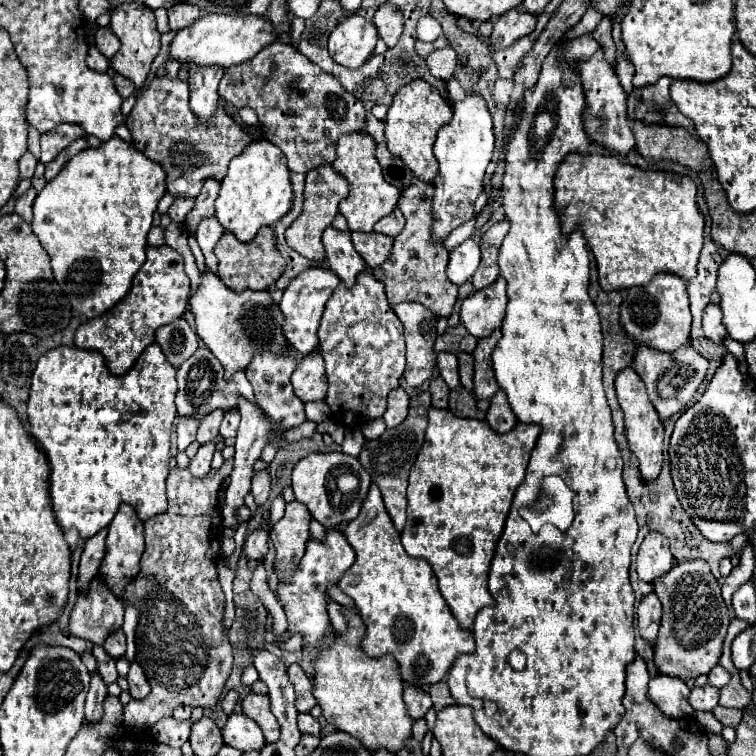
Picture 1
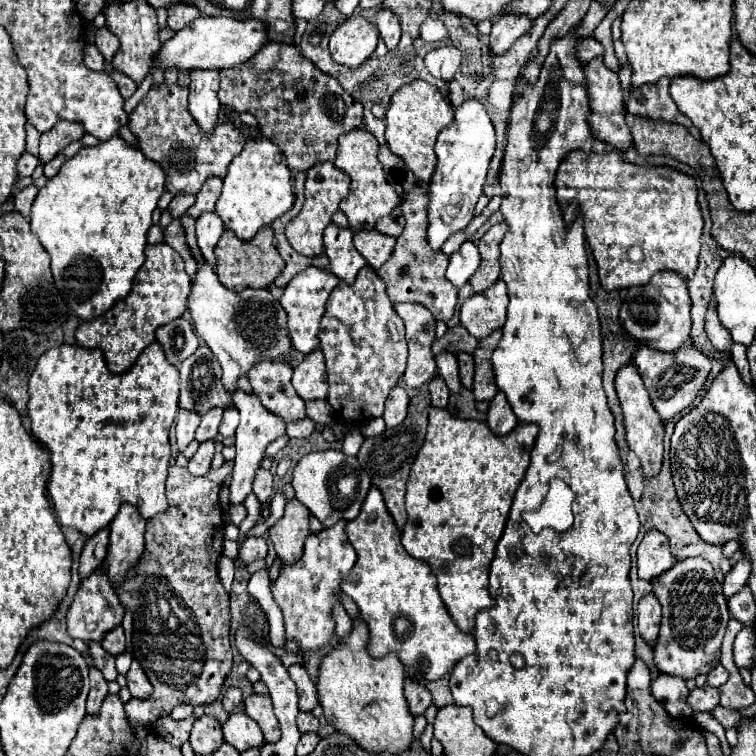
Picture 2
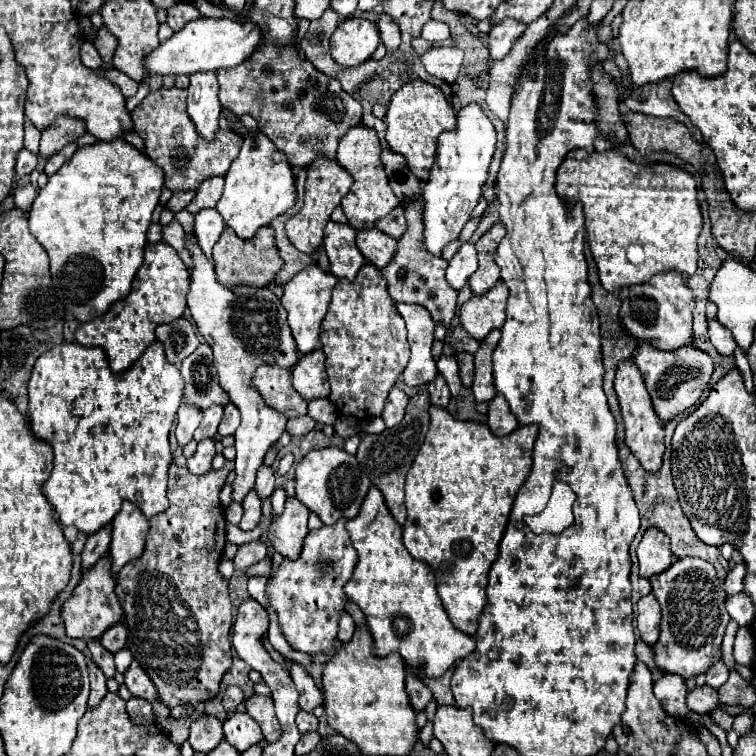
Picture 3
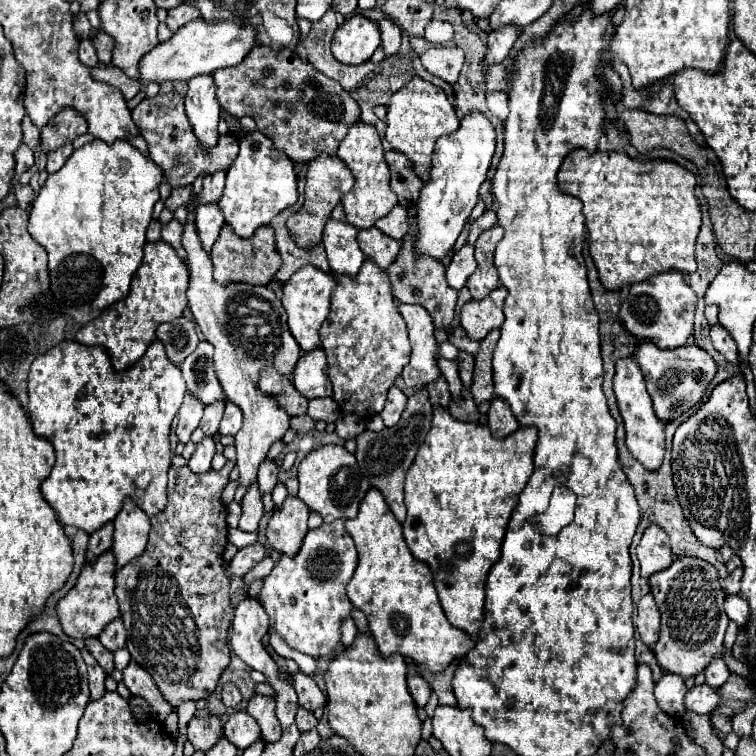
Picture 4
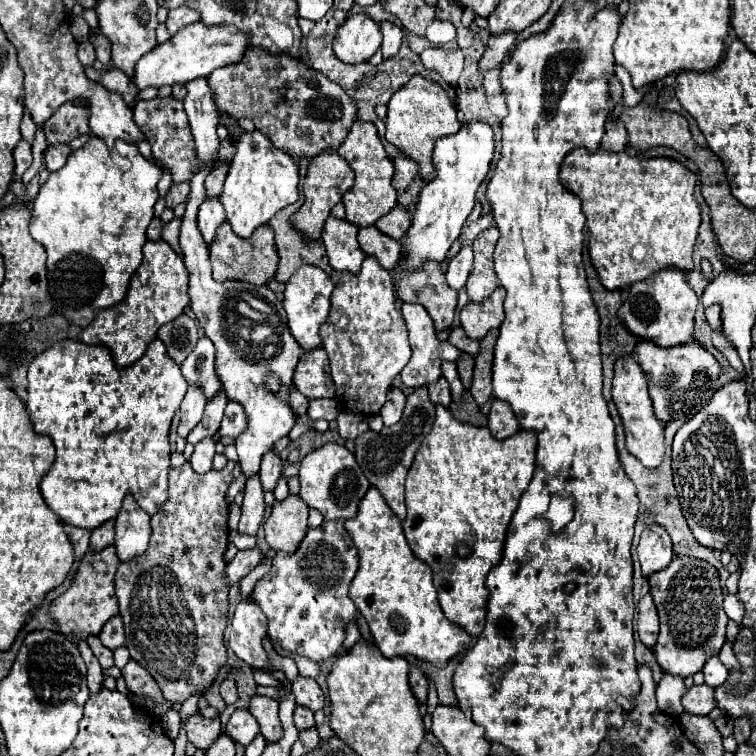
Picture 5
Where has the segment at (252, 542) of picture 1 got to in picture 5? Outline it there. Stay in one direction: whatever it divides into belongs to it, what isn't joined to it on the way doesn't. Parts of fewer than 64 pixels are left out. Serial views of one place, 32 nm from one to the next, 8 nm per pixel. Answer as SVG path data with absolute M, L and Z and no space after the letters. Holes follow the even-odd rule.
M252 548L252 550L244 550L244 552L238 552L236 558L226 566L224 570L224 578L226 578L226 584L232 586L236 582L240 582L250 570L254 570L258 566L262 558L262 552L258 548Z

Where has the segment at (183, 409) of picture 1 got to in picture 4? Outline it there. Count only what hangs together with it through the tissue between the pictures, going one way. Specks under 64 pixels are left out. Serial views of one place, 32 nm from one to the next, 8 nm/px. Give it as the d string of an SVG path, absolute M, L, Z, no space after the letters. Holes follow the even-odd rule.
M202 340L180 366L188 392L196 392L196 396L200 396L204 404L212 404L212 400L226 398L214 372L212 354L214 354L214 346L208 340Z

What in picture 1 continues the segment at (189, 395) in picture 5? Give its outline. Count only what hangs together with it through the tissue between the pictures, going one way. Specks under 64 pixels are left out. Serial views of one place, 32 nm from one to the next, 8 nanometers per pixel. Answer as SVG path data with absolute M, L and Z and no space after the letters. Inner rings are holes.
M180 416L178 426L176 426L176 436L178 436L178 450L184 452L188 444L196 440L196 428L200 420L196 416Z

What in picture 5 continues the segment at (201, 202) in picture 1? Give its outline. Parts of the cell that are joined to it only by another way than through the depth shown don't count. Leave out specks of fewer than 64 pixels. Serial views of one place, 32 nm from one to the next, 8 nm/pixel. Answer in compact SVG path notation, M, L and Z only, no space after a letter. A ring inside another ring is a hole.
M220 162L220 164L214 166L214 170L208 174L208 180L206 180L206 194L208 196L220 196L226 174L228 174L228 164L226 162Z

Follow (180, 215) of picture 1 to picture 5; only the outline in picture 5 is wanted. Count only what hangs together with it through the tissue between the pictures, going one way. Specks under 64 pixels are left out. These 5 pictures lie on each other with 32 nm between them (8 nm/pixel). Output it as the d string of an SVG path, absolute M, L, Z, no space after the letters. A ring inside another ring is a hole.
M190 182L172 184L172 188L170 188L170 190L168 190L168 194L164 196L164 200L166 200L166 206L168 206L168 208L174 208L176 204L180 204L180 202L186 202L186 198L188 198L188 188L190 188Z

